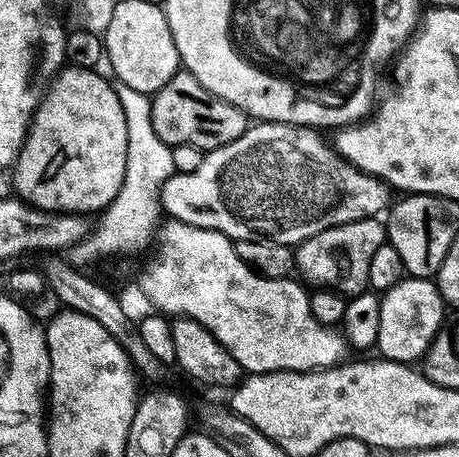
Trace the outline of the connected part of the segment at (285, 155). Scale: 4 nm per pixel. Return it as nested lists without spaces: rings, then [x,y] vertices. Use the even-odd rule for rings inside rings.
[[[253,122],[238,141],[230,141],[230,145],[207,152],[198,169],[192,173],[175,173],[165,181],[159,197],[163,214],[178,223],[214,229],[233,241],[254,239],[299,245],[322,233],[322,229],[334,229],[334,225],[346,225],[350,221],[375,219],[387,212],[390,207],[388,184],[346,162],[333,146],[324,144],[320,135],[319,130],[311,127]]]

